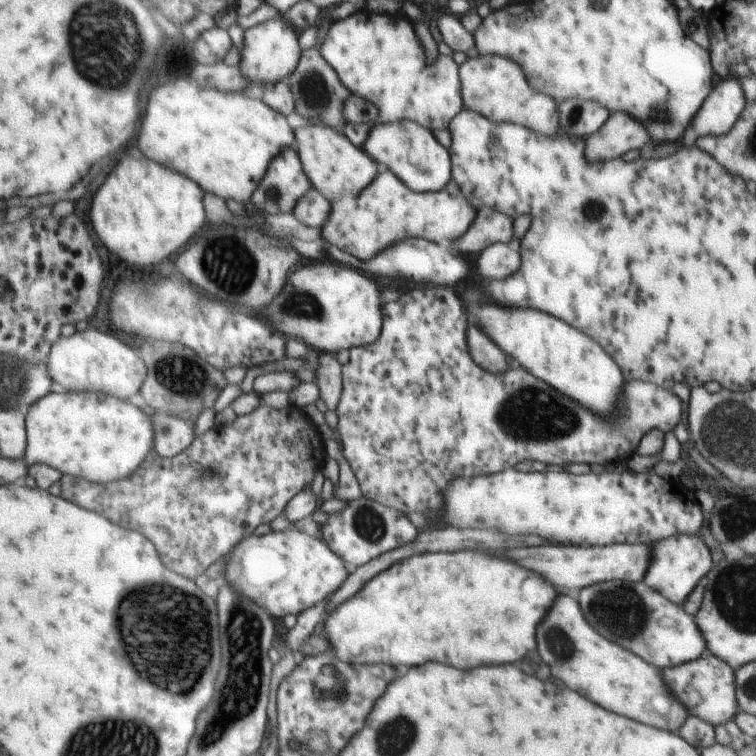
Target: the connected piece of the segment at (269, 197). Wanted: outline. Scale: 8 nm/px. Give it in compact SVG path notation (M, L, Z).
M284 147L270 161L263 176L264 178L261 178L262 182L254 190L250 202L254 202L254 206L258 210L266 212L266 214L280 214L280 212L288 214L288 212L292 212L296 201L312 188L311 182L304 172L297 150L292 147Z

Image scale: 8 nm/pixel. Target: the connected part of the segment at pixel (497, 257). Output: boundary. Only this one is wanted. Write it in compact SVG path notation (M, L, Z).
M494 243L480 252L480 274L484 278L504 280L520 266L520 256L514 245Z

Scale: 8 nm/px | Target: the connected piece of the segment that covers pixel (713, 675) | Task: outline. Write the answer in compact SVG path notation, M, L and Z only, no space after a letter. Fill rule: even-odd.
M704 651L698 658L680 663L678 666L669 666L661 669L661 679L667 689L679 703L687 710L687 714L698 717L713 727L732 721L737 712L740 712L735 694L734 669L713 654Z

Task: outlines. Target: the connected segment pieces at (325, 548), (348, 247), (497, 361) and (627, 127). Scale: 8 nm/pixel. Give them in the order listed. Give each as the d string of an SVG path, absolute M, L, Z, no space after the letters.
M293 527L285 531L270 531L264 535L252 533L249 537L242 537L221 561L225 568L222 571L224 579L220 579L220 582L226 582L235 593L261 606L276 621L282 620L286 614L297 616L317 602L328 600L349 575L343 560L320 536L313 537Z
M378 166L370 184L350 198L350 204L336 204L336 218L330 208L330 216L322 226L322 238L358 260L370 260L384 250L386 244L390 246L404 238L418 237L448 248L453 246L453 240L466 232L476 214L470 201L464 198L454 186L441 191L414 192L390 170Z
M466 326L465 336L467 340L466 347L469 353L482 369L494 373L495 375L505 373L513 367L506 358L506 354L498 348L483 332L480 332L476 326Z
M613 112L597 133L586 138L586 158L618 158L652 141L647 129L627 112Z

